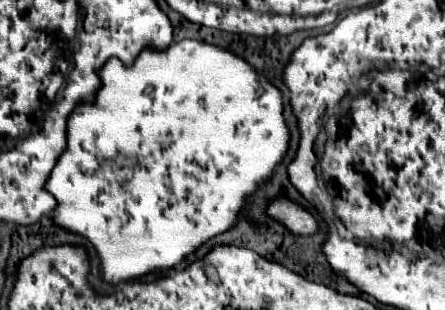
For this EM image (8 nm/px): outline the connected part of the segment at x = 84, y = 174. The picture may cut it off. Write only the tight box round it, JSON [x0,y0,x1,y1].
[44,38,292,286]

